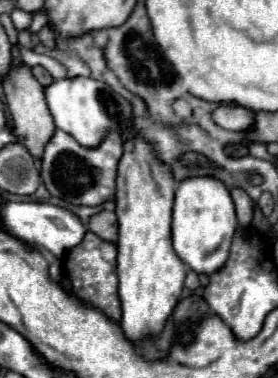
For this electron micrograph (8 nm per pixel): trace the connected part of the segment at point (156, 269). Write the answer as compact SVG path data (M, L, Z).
M138 134L124 142L124 154L116 176L116 216L118 216L118 278L122 300L122 330L130 340L146 334L158 334L172 314L184 288L186 264L172 248L170 220L176 180L168 164L152 150L146 138Z

